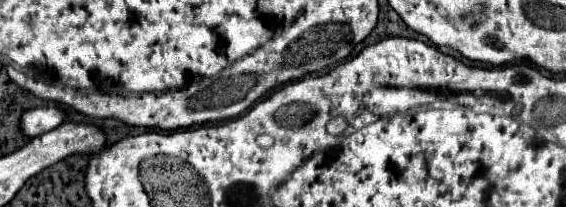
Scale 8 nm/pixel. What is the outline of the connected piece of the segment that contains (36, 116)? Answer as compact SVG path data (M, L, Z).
M41 106L41 108L31 108L23 112L19 120L19 130L25 138L35 138L41 136L49 130L55 130L63 122L63 112L53 106Z

